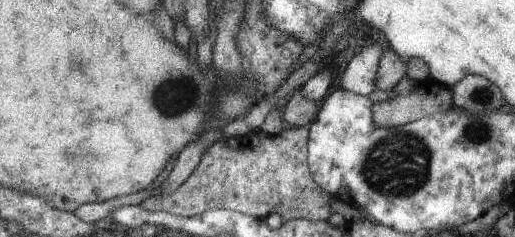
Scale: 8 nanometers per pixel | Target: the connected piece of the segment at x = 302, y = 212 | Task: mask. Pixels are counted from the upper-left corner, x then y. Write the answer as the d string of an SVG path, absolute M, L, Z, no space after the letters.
M284 126L274 136L265 135L260 130L252 130L248 136L222 137L206 149L199 163L176 190L170 194L148 197L139 202L138 206L147 213L160 211L184 218L202 214L210 209L226 209L257 219L264 219L271 212L276 212L282 221L301 218L326 221L332 214L329 205L332 198L331 194L312 178L307 162L308 136L308 127Z

